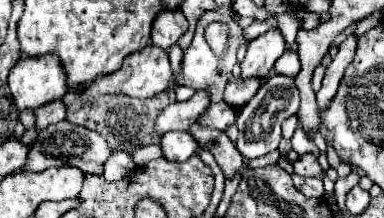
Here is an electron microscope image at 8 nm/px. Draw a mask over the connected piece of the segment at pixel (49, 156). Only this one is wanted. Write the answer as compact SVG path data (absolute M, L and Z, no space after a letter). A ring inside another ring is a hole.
M64 120L64 122L48 126L46 130L38 130L38 142L30 148L26 170L42 172L46 168L56 166L56 162L60 162L60 164L76 166L84 174L100 176L104 170L104 164L110 156L112 156L112 150L106 144L106 140L102 136L98 136L98 132L92 132L88 128L82 128L82 126L76 126L76 124L70 124Z

